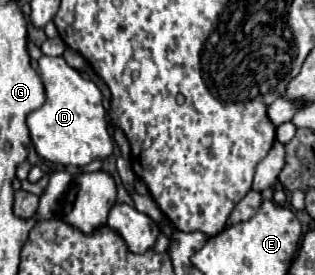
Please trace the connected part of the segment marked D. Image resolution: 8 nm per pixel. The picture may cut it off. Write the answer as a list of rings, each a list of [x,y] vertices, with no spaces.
[[[42,55],[38,67],[46,91],[46,103],[32,111],[26,121],[36,153],[46,161],[64,167],[84,167],[94,159],[108,157],[112,153],[112,139],[108,135],[100,89],[90,79],[84,79],[76,69],[72,69],[62,57]]]

